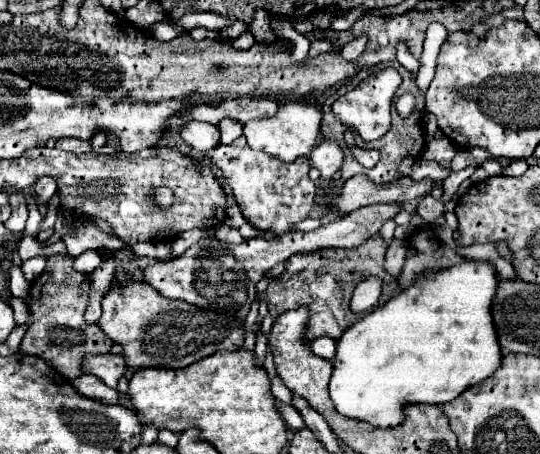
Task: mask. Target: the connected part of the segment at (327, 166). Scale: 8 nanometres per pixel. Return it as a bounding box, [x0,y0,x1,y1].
[310,140,344,192]

